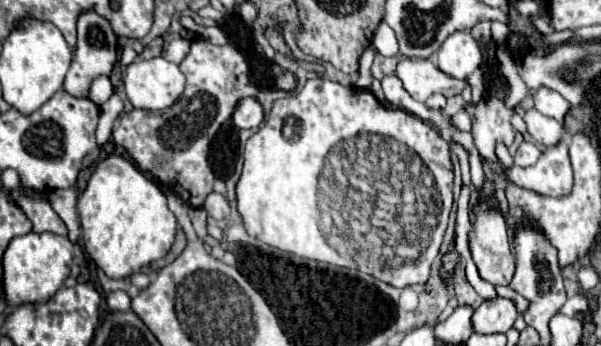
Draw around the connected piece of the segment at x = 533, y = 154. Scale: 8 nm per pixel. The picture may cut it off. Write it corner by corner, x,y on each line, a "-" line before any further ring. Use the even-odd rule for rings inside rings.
524,141
518,149
516,149
516,155
514,155
514,163
520,165
520,167
530,167
538,161
540,157
540,149
534,145
534,143
528,143

